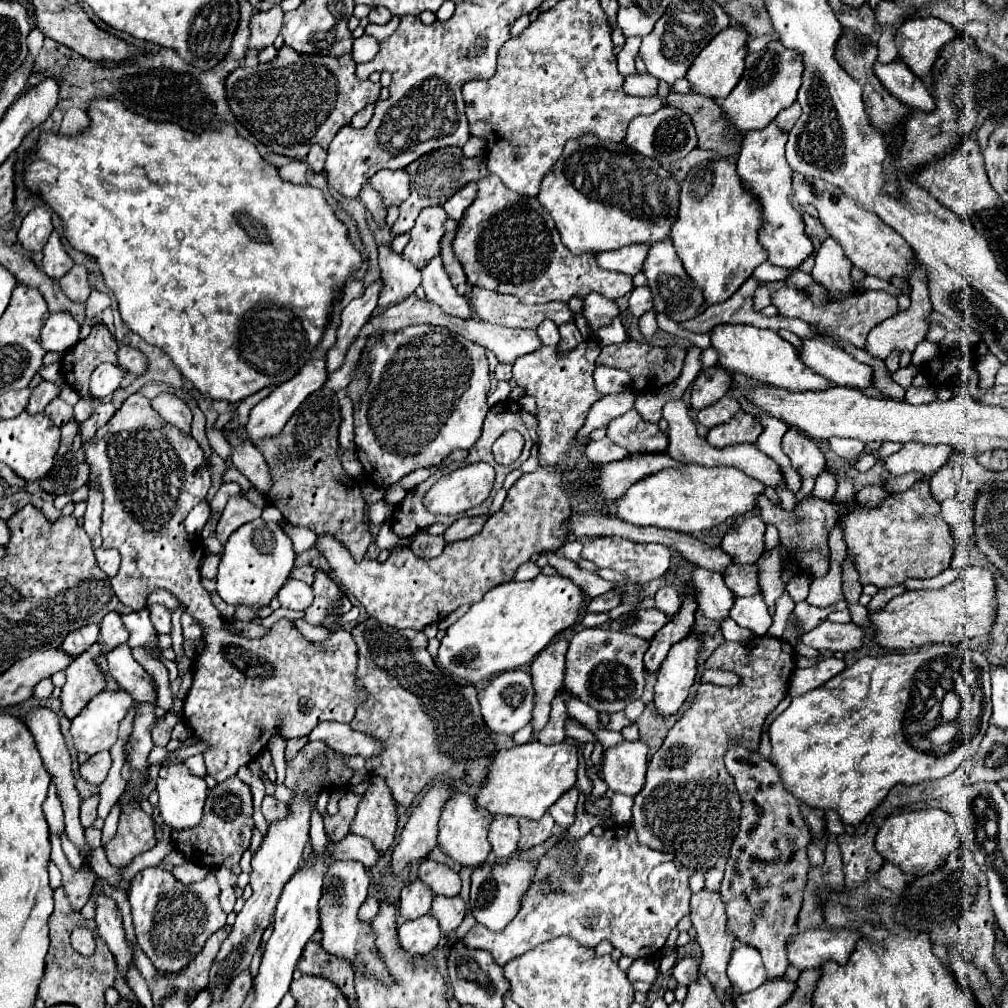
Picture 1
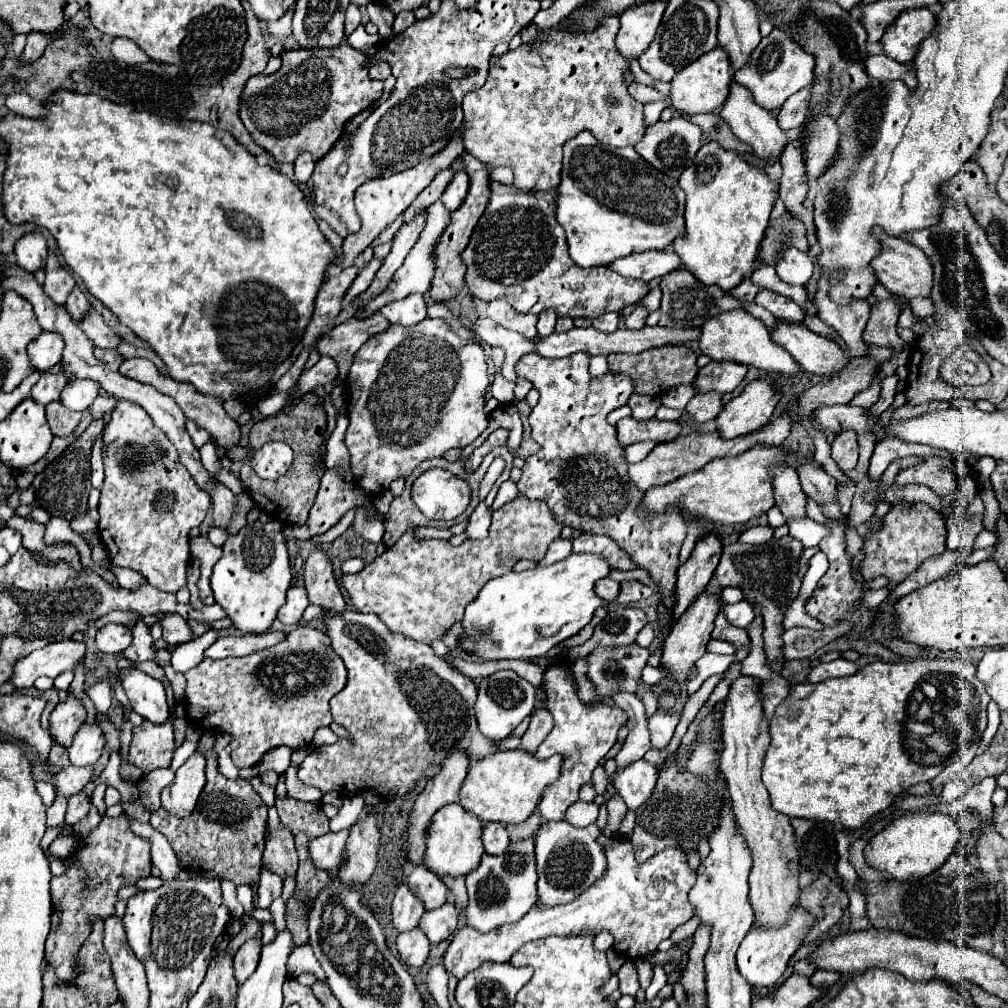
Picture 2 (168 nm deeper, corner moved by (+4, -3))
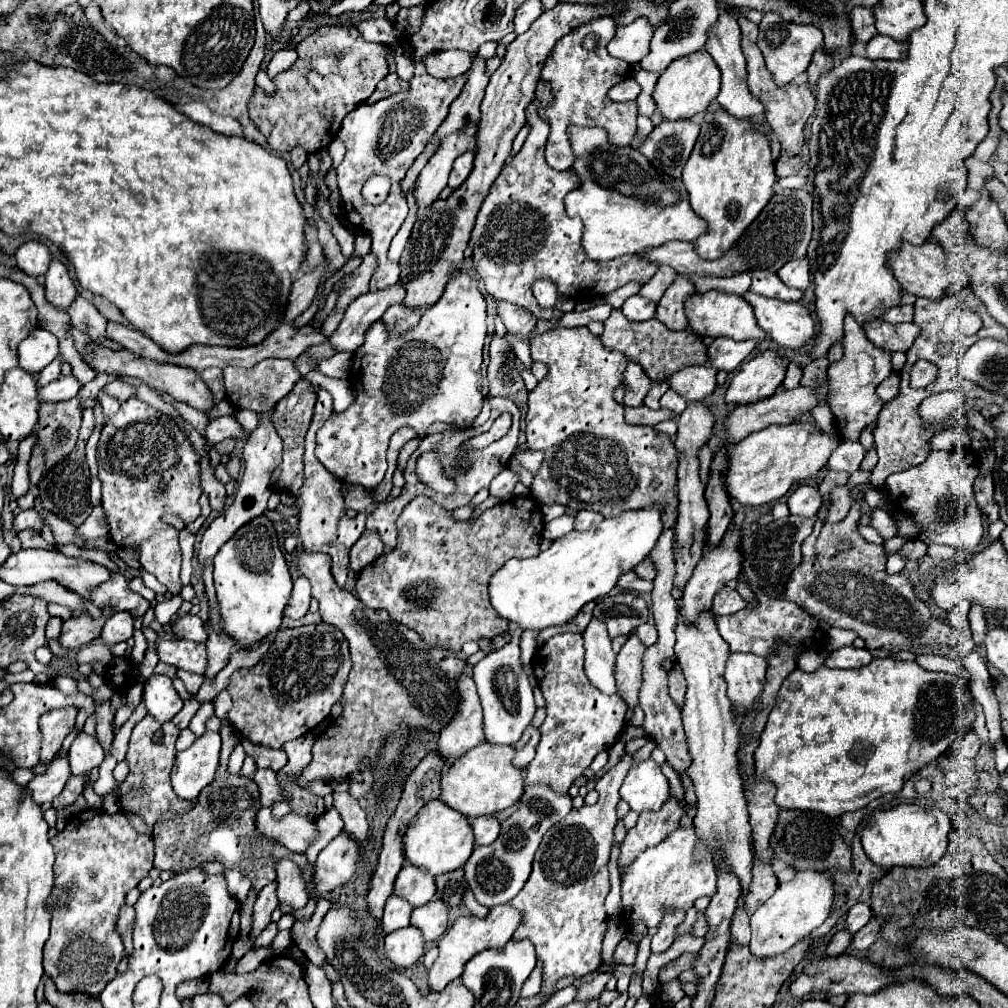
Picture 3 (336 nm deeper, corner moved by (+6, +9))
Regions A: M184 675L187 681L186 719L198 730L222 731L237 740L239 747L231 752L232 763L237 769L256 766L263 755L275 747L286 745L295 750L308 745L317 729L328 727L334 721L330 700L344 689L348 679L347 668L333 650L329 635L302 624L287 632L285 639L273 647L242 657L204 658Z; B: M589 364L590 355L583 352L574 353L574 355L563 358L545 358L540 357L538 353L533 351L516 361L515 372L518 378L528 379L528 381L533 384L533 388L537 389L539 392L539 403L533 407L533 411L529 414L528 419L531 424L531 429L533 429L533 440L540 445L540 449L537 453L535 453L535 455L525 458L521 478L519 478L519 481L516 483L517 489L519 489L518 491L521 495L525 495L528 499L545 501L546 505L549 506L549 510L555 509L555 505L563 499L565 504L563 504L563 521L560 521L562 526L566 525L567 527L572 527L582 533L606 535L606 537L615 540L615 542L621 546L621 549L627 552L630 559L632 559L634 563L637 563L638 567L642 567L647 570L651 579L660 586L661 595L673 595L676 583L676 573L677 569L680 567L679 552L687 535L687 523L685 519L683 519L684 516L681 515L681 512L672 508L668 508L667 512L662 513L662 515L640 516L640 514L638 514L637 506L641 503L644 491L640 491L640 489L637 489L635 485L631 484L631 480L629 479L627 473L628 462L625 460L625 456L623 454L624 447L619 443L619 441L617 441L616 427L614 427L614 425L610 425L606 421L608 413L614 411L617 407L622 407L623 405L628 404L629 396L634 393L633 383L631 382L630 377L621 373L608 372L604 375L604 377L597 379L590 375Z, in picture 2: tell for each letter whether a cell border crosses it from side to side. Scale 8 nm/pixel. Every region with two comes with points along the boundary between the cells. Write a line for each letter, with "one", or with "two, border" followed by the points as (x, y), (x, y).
A: one
B: one

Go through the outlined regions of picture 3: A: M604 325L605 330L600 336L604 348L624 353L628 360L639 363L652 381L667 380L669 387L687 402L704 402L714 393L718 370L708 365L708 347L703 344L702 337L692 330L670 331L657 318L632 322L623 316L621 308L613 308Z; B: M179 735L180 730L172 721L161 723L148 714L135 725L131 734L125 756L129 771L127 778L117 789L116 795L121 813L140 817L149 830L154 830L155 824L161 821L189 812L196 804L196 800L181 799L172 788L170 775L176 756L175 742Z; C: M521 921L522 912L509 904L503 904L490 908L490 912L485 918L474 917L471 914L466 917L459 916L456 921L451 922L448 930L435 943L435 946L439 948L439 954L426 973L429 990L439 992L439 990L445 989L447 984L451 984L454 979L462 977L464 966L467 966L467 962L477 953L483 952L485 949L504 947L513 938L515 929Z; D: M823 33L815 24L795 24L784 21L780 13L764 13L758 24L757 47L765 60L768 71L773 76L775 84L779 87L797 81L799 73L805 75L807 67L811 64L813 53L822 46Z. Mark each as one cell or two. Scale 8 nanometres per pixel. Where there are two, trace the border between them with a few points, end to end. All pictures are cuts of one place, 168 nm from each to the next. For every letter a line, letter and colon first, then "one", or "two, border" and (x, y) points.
A: two, border (707, 364), (685, 364), (665, 379)
B: one
C: one
D: one

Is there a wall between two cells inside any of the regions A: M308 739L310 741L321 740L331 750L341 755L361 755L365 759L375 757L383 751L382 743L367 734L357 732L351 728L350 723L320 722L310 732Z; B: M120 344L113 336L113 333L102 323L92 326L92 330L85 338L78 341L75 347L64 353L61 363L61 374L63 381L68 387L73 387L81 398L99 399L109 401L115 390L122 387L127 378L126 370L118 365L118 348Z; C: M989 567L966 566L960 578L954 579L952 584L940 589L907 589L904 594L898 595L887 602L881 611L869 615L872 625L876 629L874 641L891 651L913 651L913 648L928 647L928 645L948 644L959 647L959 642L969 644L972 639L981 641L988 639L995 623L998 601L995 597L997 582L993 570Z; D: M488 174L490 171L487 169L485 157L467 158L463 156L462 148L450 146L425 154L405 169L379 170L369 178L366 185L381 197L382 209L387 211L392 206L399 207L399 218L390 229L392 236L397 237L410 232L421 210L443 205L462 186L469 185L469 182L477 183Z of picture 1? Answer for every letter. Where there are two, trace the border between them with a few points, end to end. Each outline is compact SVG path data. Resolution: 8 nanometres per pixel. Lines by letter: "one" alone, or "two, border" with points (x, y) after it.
A: one
B: two, border (117, 365), (110, 362), (102, 362), (90, 374), (87, 386), (88, 393), (92, 398)
C: one
D: two, border (403, 169), (410, 176), (409, 186), (411, 189), (408, 196), (400, 204), (400, 207)

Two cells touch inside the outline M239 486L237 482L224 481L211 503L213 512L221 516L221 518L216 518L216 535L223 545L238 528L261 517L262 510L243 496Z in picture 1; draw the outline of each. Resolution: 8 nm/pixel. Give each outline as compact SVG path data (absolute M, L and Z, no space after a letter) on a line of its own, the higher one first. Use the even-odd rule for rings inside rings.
M223 482L219 490L217 490L217 494L215 494L214 499L211 503L211 507L213 512L219 513L220 511L225 509L226 502L228 502L231 496L235 494L242 493L240 485L237 482Z
M242 493L235 494L226 502L225 509L216 518L216 535L220 543L225 542L241 526L261 517L262 510L247 500Z

